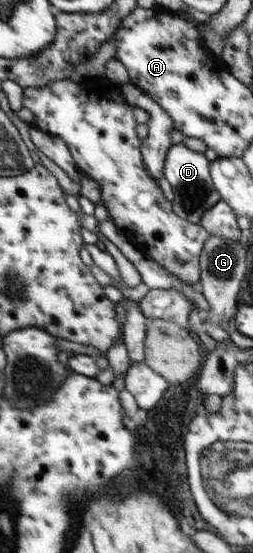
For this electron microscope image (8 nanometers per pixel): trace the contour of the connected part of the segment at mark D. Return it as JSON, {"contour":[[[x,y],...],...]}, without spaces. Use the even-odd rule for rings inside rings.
{"contour":[[[177,143],[168,148],[164,163],[163,177],[170,184],[174,198],[171,207],[176,216],[187,220],[189,223],[199,224],[204,211],[214,206],[220,200],[210,176],[210,163],[204,154],[192,151],[186,144]]]}

